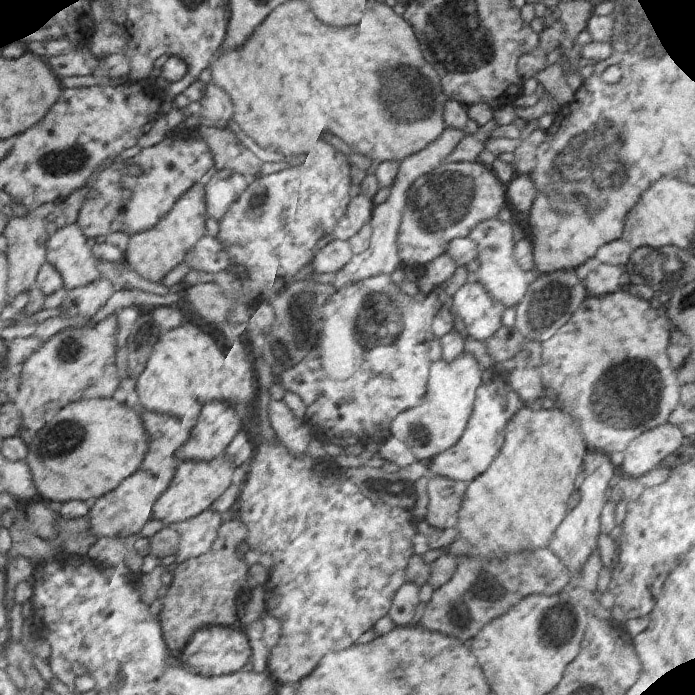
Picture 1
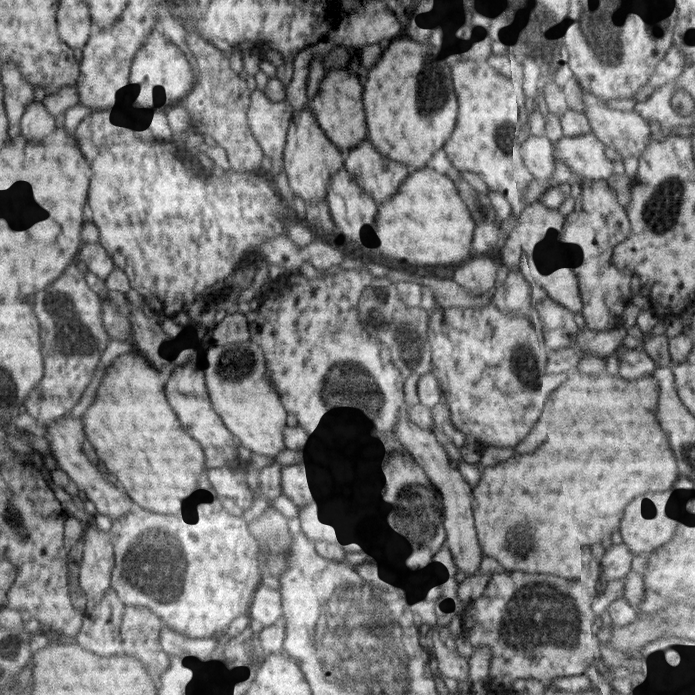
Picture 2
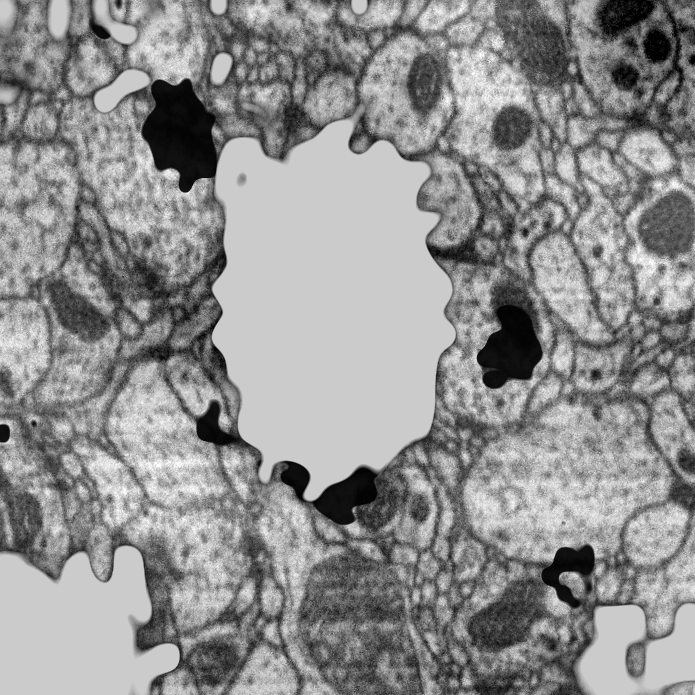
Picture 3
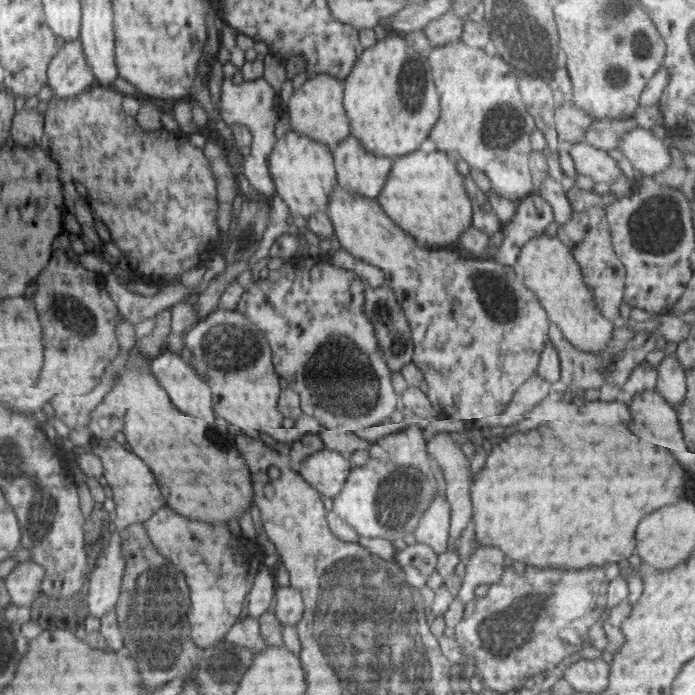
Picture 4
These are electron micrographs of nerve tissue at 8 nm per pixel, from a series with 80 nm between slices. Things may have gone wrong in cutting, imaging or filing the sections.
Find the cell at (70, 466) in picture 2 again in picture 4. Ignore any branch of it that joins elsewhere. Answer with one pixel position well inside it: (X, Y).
(137, 496)

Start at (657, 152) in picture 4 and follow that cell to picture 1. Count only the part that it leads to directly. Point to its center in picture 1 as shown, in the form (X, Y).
(27, 236)

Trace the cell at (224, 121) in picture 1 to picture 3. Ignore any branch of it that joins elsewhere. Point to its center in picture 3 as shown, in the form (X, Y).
(647, 383)

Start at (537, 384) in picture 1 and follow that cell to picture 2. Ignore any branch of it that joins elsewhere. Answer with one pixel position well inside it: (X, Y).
(227, 481)

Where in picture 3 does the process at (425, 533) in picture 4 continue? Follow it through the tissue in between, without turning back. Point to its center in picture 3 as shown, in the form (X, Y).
(421, 513)

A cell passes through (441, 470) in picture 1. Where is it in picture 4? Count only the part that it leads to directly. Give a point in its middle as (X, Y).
(189, 393)

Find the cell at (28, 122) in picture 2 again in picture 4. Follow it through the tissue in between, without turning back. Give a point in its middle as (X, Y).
(28, 128)

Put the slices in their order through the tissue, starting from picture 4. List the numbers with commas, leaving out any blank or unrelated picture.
4, 3, 2, 1

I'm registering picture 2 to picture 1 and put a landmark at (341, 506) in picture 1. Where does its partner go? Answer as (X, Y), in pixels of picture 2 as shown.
(212, 261)

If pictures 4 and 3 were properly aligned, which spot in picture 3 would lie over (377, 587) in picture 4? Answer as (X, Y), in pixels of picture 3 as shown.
(364, 585)

